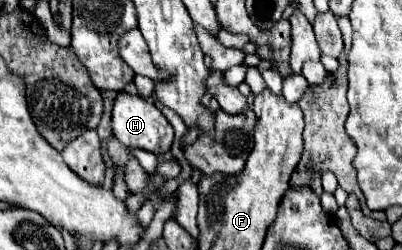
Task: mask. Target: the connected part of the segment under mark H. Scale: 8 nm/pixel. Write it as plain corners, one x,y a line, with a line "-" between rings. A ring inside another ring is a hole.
120,92
114,100
112,132
124,146
142,148
152,154
166,154
174,142
174,130
170,126
170,122
164,118
164,114
152,102
148,102
140,96
130,96
126,92

